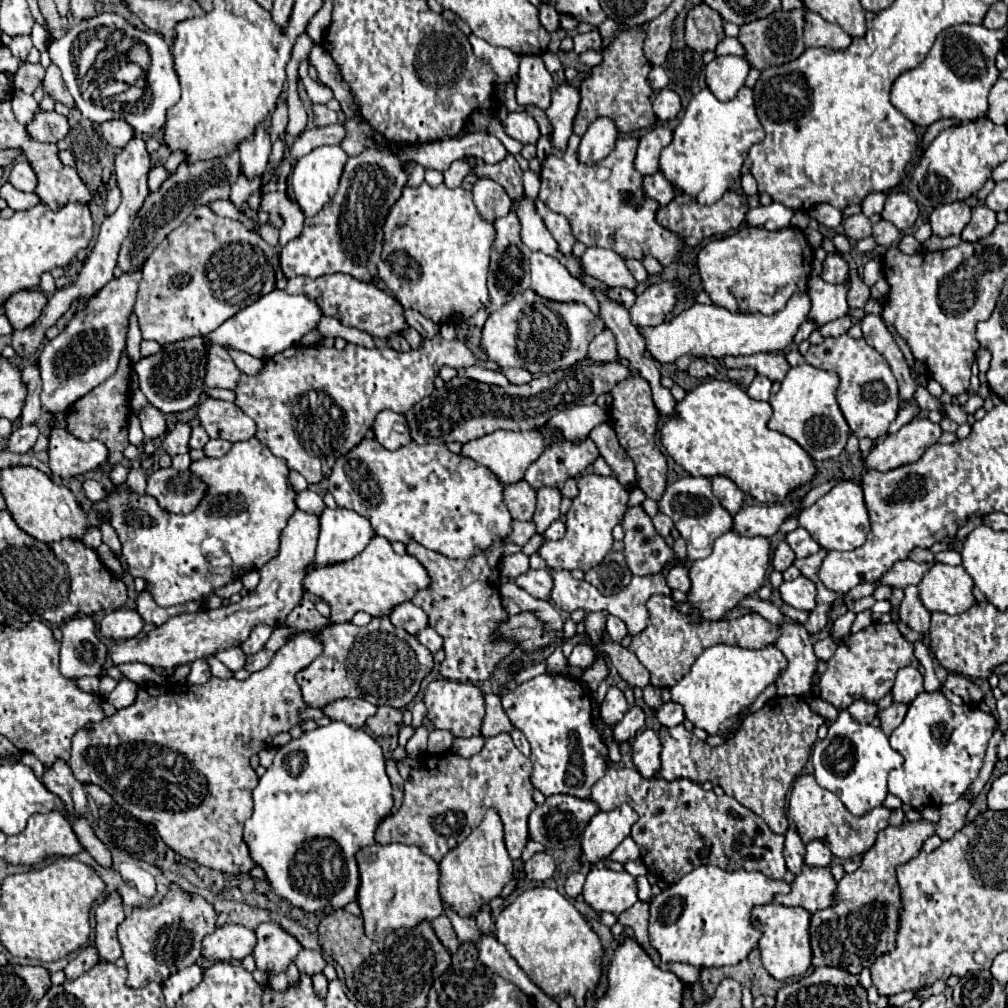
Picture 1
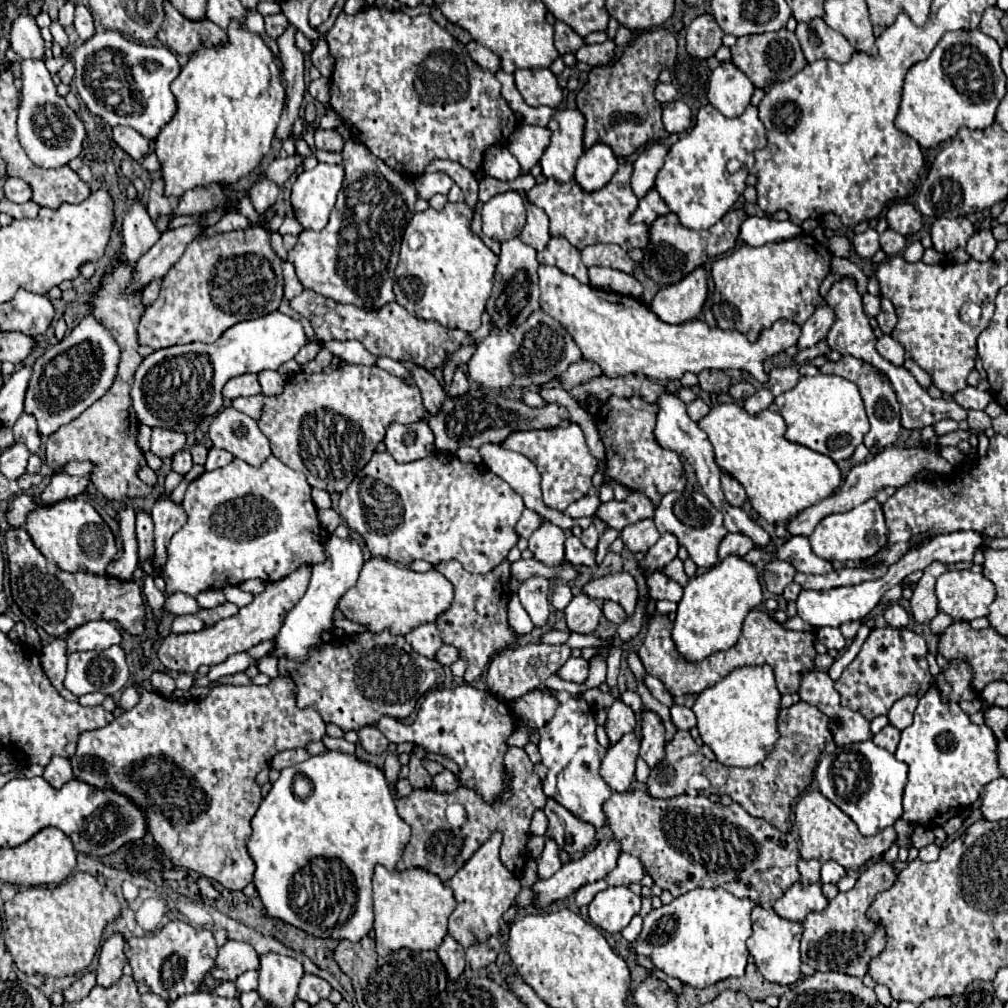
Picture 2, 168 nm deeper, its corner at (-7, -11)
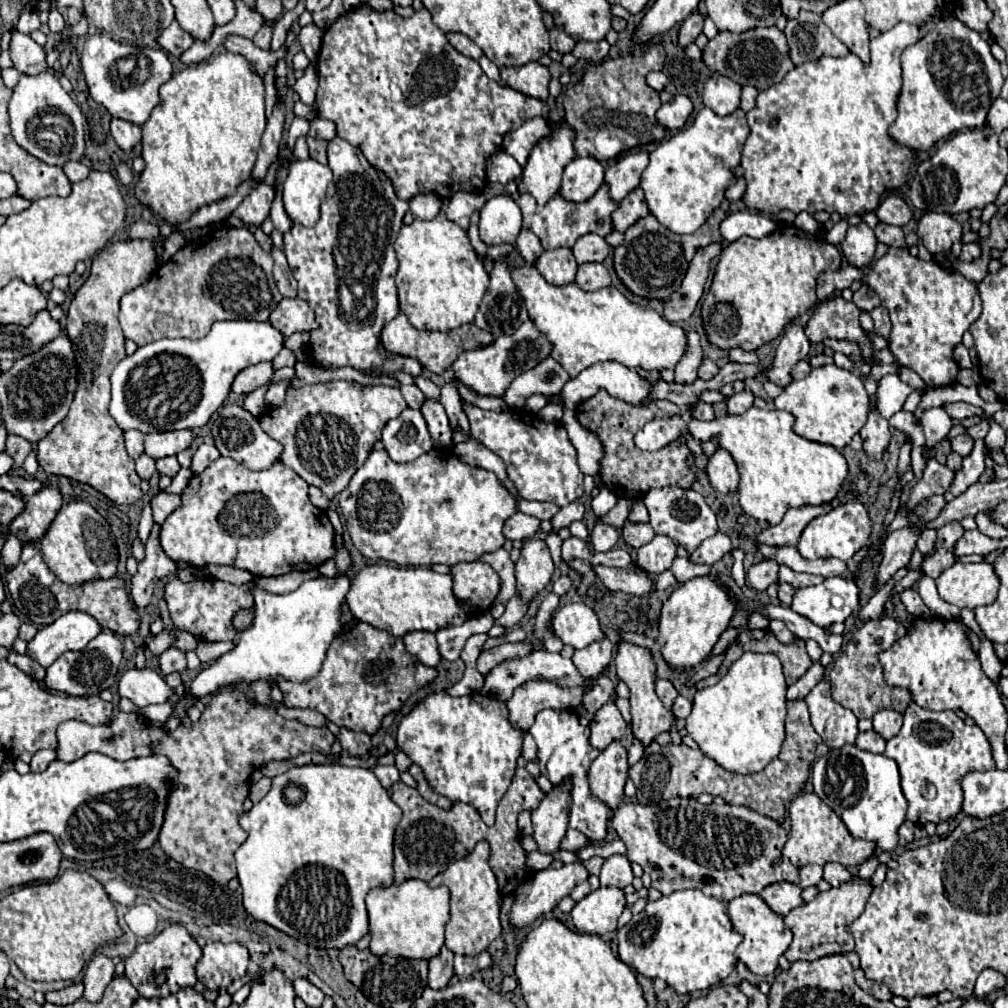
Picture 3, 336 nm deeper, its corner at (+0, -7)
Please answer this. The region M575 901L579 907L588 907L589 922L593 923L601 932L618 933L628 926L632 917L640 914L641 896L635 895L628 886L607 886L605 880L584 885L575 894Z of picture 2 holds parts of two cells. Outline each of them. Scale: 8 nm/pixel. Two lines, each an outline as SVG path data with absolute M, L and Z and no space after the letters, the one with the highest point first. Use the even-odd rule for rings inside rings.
M599 880L595 883L584 885L575 894L575 901L579 907L583 905L590 905L592 899L598 894L599 891L607 889L605 880Z
M607 886L599 891L588 907L589 922L593 923L601 932L618 933L628 926L632 917L640 914L641 896L635 895L628 886Z

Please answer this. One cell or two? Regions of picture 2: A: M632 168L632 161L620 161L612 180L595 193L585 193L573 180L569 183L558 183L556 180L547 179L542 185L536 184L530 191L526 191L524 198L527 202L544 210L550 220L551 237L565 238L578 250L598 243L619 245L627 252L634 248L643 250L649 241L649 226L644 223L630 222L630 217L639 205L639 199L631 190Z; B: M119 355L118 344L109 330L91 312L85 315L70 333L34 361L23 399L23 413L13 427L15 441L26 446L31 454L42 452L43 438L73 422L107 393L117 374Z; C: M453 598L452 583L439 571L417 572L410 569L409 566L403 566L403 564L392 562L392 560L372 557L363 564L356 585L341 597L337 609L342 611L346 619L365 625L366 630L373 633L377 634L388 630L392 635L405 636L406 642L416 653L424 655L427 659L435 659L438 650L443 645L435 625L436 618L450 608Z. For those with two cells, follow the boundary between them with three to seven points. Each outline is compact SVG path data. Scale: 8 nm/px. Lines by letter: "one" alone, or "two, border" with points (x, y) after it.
A: one
B: two, border (23, 412), (26, 412), (34, 420), (37, 433), (41, 439)
C: two, border (434, 622), (419, 624), (404, 635)

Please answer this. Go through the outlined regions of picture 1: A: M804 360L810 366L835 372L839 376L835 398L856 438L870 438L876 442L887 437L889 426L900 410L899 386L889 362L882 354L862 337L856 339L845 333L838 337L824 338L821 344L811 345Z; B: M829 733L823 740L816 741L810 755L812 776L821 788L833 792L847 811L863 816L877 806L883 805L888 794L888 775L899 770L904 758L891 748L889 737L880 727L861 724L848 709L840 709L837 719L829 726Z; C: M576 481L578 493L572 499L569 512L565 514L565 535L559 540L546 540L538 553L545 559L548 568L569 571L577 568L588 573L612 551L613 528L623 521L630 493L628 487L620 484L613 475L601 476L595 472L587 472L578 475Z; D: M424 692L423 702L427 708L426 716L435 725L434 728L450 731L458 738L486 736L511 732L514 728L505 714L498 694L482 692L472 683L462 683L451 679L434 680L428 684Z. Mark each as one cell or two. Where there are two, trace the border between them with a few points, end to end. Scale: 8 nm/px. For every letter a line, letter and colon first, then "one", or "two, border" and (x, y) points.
A: one
B: one
C: one
D: two, border (483, 692), (484, 715), (479, 728), (480, 734)

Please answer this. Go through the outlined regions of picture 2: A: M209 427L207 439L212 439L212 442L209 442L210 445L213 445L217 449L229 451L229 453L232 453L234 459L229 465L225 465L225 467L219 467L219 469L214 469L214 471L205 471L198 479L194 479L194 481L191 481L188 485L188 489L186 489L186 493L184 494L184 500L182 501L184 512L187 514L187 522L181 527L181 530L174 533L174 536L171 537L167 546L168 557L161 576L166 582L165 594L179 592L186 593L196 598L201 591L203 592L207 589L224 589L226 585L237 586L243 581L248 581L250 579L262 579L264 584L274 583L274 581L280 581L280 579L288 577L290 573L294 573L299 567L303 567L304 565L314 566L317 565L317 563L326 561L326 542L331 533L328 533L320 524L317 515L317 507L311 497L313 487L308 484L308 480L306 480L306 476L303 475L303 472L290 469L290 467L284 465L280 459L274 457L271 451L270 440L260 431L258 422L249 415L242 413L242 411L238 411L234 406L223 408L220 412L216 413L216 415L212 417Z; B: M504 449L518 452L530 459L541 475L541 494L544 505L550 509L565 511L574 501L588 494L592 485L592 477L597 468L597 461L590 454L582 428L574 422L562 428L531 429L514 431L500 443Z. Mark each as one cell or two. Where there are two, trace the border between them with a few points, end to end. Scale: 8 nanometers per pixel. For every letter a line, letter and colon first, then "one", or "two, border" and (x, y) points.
A: two, border (271, 455), (258, 466), (253, 466), (239, 458), (234, 458)
B: one

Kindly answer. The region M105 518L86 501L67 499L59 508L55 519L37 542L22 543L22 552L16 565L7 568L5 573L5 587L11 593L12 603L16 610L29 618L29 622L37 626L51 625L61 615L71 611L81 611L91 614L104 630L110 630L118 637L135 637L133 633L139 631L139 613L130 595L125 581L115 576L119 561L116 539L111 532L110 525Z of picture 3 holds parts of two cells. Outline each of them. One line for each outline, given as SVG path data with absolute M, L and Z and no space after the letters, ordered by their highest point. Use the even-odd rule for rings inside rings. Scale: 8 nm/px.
M67 499L35 544L49 570L64 583L81 585L92 579L110 579L117 573L119 555L115 536L107 522L86 501Z
M22 543L22 552L16 565L7 568L5 573L5 587L11 593L12 603L16 610L29 618L29 622L37 626L51 625L61 615L71 611L81 611L91 614L104 630L110 630L118 637L135 637L133 633L139 631L139 613L130 595L125 581L121 577L110 579L92 579L81 585L69 585L61 581L55 573L47 567L36 544Z

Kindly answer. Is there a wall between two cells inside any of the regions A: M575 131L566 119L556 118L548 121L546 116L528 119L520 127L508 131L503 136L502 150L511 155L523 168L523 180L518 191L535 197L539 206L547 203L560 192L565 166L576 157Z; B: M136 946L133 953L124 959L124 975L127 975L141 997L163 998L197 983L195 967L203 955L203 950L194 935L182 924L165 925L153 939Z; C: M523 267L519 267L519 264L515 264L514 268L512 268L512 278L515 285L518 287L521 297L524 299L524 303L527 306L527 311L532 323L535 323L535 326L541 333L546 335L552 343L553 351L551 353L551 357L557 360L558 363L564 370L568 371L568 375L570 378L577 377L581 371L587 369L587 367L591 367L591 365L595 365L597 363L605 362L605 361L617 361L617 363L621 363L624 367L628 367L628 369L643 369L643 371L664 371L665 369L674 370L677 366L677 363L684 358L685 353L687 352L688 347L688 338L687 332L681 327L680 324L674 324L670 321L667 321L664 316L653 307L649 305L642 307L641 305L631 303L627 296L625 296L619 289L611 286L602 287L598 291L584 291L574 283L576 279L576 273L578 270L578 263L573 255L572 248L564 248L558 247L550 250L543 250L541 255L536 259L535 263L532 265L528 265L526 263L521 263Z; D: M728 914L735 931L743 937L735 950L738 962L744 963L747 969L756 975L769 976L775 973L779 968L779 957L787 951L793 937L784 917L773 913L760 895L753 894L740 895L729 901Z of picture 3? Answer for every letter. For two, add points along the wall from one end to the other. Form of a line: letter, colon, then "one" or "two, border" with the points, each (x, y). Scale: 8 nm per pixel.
A: two, border (549, 121), (550, 133), (544, 136), (531, 149), (524, 168)
B: one
C: two, border (534, 264), (538, 272), (548, 282), (560, 285), (573, 282)
D: one

